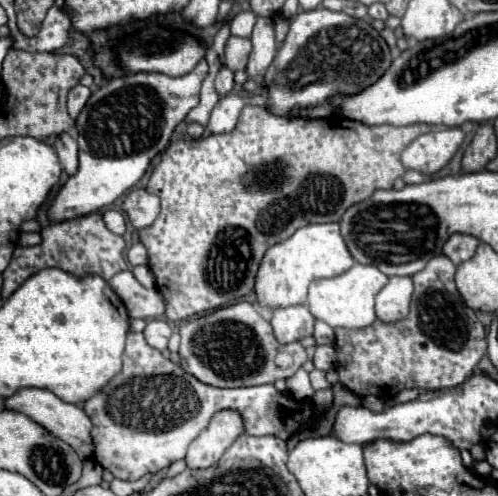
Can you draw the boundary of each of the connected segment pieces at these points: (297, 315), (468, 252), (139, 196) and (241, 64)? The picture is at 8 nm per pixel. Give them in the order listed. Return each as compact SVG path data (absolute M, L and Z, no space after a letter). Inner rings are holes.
M287 306L287 308L277 308L273 312L271 326L273 326L275 338L281 344L289 344L305 336L313 336L315 318L311 316L307 306Z
M453 234L443 246L443 254L457 266L457 264L465 262L467 258L471 258L475 254L477 246L479 246L477 238L465 236L465 234Z
M131 190L123 202L123 210L131 224L141 230L151 226L159 216L159 198L147 190Z
M229 36L227 44L225 44L225 66L227 68L231 68L233 72L245 70L249 54L251 54L251 40L249 38Z

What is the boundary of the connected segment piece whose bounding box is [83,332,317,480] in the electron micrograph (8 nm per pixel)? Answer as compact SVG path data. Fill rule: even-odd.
M129 332L123 352L123 370L115 376L99 394L89 398L83 404L83 410L93 422L93 442L95 442L95 460L107 468L119 480L139 480L145 474L157 474L169 464L185 458L187 446L207 428L211 416L219 410L237 410L243 416L243 432L251 436L279 436L289 440L303 430L317 426L317 414L311 402L295 402L291 396L279 392L273 384L251 386L251 388L215 388L207 386L193 376L189 376L181 366L163 358L159 350L151 348L143 334ZM293 416L293 426L287 424L287 418Z

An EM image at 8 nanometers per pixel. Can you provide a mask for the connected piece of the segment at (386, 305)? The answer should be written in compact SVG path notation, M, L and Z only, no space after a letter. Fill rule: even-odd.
M391 276L387 286L375 298L377 318L397 322L407 316L413 296L413 280L409 276Z

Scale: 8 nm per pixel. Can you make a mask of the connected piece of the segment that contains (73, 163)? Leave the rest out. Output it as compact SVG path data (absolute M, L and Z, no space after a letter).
M61 134L55 142L55 150L57 150L57 156L65 168L65 172L69 176L73 176L77 172L77 142L69 136L69 134Z

